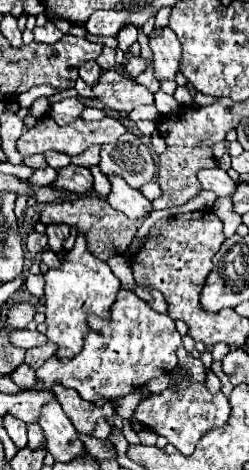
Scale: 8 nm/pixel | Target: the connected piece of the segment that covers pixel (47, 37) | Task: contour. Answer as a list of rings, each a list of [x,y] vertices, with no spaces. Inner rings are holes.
[[[47,22],[41,28],[35,28],[33,34],[35,34],[35,40],[43,42],[43,44],[53,44],[53,42],[57,42],[63,36],[63,32],[55,24],[51,24],[51,22]]]

